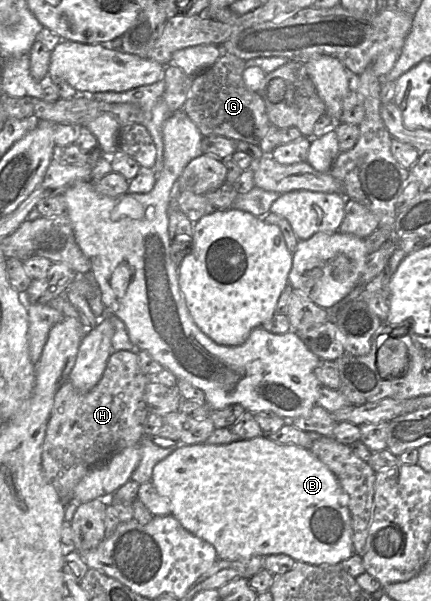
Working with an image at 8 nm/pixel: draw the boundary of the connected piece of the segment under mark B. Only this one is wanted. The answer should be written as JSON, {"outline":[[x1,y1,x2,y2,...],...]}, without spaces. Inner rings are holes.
{"outline":[[266,435,225,445,180,445,155,465,151,482,169,502,171,515,193,535,213,545,218,559,286,554,295,562,335,565,355,553,346,497,336,476,308,449,279,444]]}

